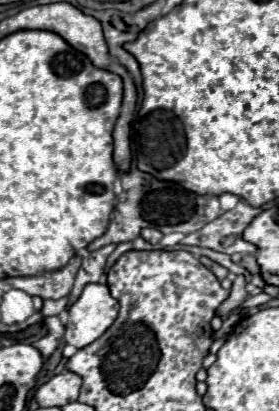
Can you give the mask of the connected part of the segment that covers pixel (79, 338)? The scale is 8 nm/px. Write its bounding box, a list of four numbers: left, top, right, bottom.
[65,283,119,347]

